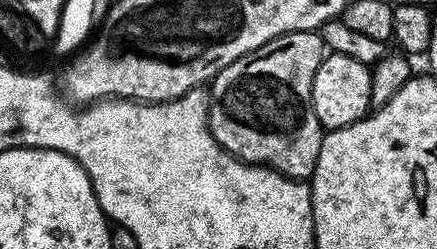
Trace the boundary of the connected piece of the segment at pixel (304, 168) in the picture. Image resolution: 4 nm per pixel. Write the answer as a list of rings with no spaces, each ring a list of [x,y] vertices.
[[[301,30],[276,36],[228,64],[208,86],[214,139],[240,162],[268,166],[286,178],[309,180],[324,133],[312,108],[312,80],[326,53],[321,33]]]

